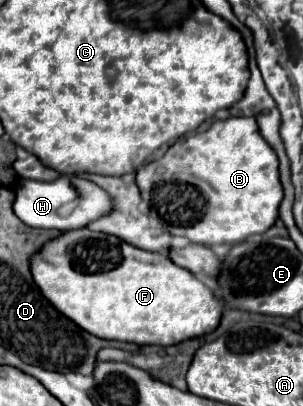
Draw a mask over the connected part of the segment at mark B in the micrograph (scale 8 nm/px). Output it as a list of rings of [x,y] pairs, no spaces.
[[[228,118],[216,120],[206,132],[196,132],[168,148],[168,152],[154,162],[148,162],[138,170],[136,184],[146,202],[148,216],[156,226],[164,228],[174,236],[186,236],[196,244],[238,244],[248,236],[264,234],[278,220],[280,200],[284,190],[280,188],[276,152],[260,136],[254,118]]]

